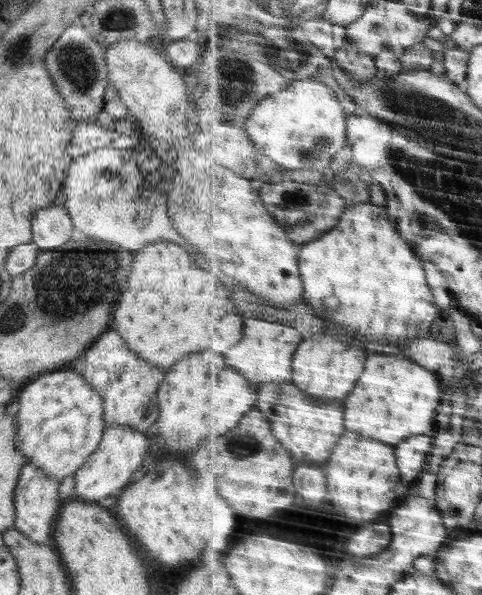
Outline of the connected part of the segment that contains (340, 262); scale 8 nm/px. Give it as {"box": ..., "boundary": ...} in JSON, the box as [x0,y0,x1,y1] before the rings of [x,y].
{"box":[301,204,442,344],"boundary":[[[358,204],[346,209],[342,220],[334,229],[320,239],[306,243],[301,249],[301,274],[306,287],[304,302],[314,306],[320,317],[328,321],[340,322],[346,328],[348,340],[362,340],[382,342],[382,344],[396,344],[404,338],[419,339],[428,337],[432,333],[432,326],[442,317],[440,308],[436,304],[434,290],[428,284],[428,274],[424,261],[418,258],[414,245],[400,233],[398,226],[390,221],[390,213],[386,206],[376,204]]]}

